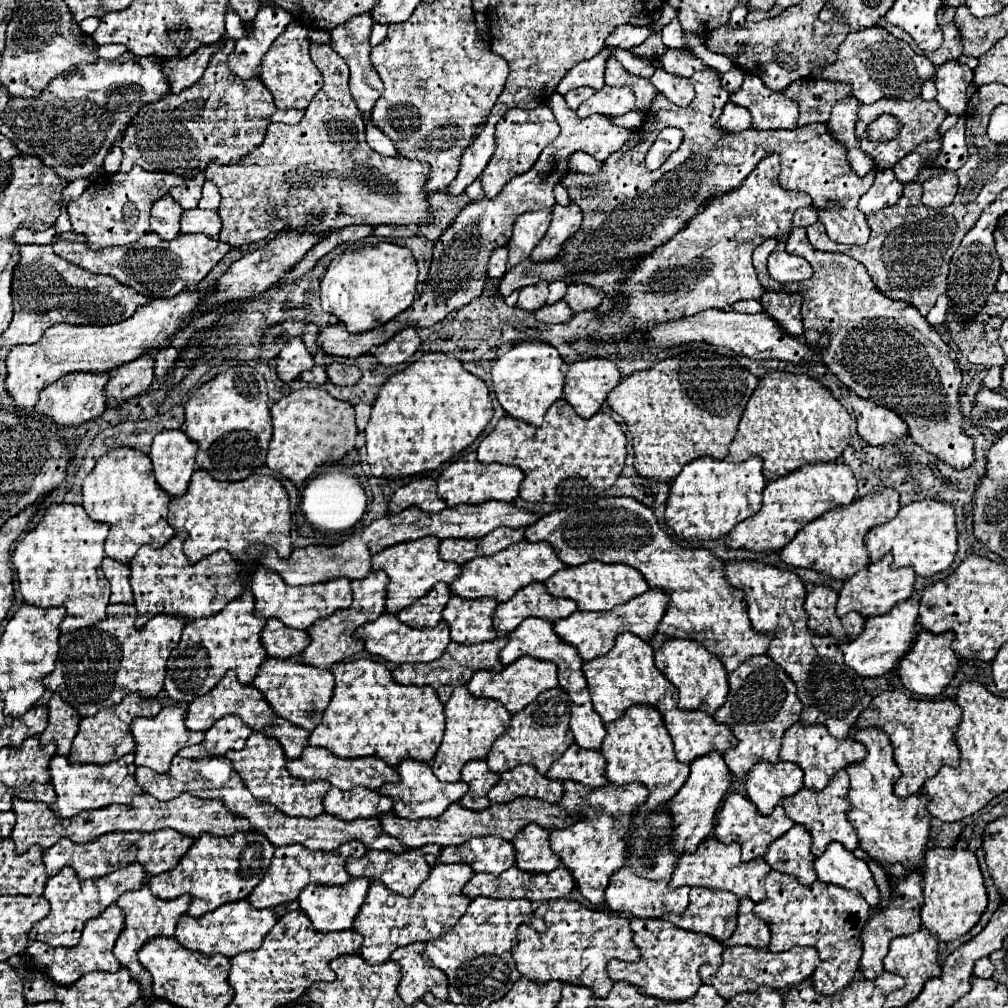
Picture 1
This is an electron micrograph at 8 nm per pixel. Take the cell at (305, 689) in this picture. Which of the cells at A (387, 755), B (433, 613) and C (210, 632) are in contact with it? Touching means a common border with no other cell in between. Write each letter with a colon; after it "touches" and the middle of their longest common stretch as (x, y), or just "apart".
A: touches (329, 701)
B: apart
C: touches (258, 671)

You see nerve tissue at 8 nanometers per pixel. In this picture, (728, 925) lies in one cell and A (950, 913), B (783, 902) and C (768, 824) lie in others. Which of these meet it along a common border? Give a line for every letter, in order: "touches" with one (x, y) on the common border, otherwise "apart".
A: apart
B: apart
C: apart

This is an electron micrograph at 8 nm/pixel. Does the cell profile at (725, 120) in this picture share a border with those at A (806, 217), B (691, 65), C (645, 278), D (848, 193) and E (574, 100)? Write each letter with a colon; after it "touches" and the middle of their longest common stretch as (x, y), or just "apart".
A: apart
B: apart
C: apart
D: touches (725, 130)
E: apart

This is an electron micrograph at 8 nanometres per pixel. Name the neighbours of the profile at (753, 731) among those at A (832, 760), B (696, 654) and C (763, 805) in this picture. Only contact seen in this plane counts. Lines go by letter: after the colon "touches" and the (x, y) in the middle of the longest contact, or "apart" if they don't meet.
A: touches (783, 736)
B: touches (727, 694)
C: touches (757, 762)

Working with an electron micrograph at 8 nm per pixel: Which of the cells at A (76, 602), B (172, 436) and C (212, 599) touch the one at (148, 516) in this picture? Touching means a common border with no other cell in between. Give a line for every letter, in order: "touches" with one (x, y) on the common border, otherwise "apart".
A: touches (98, 521)
B: touches (155, 478)
C: touches (151, 547)

